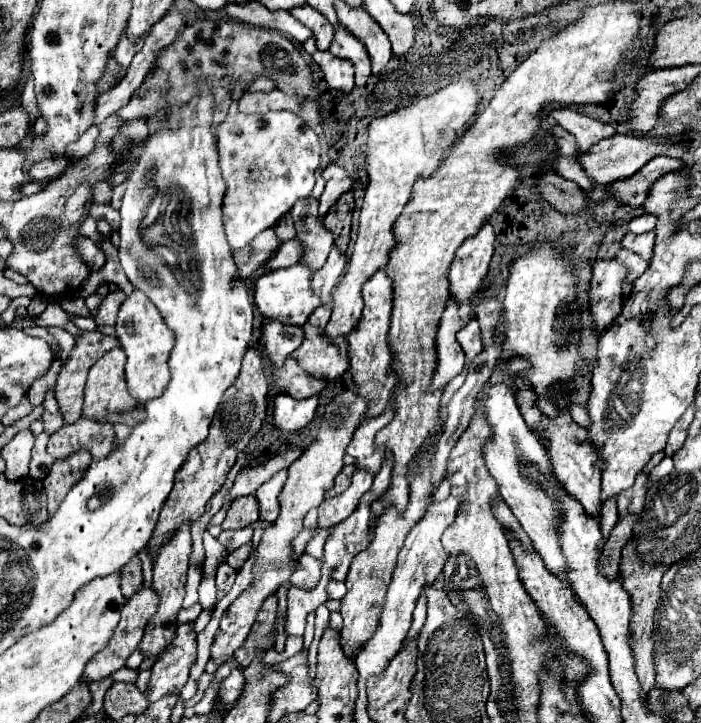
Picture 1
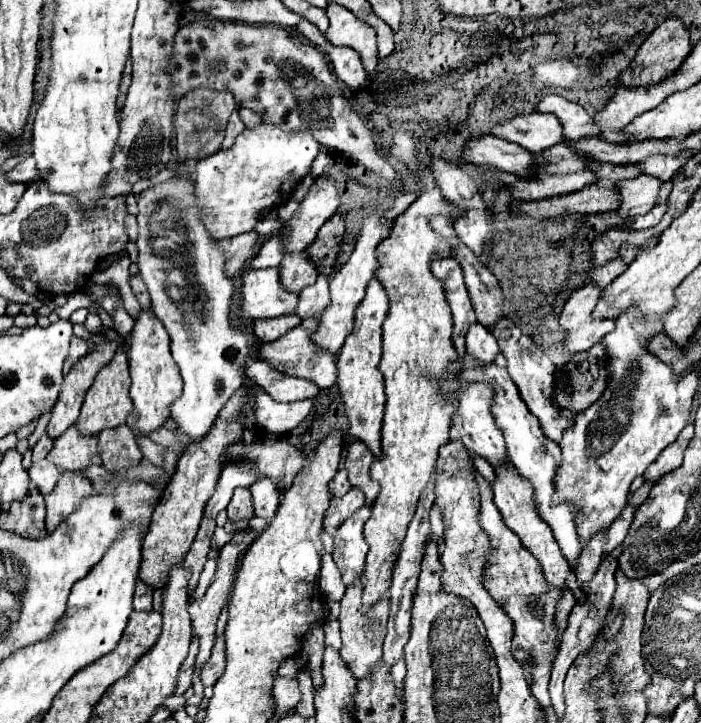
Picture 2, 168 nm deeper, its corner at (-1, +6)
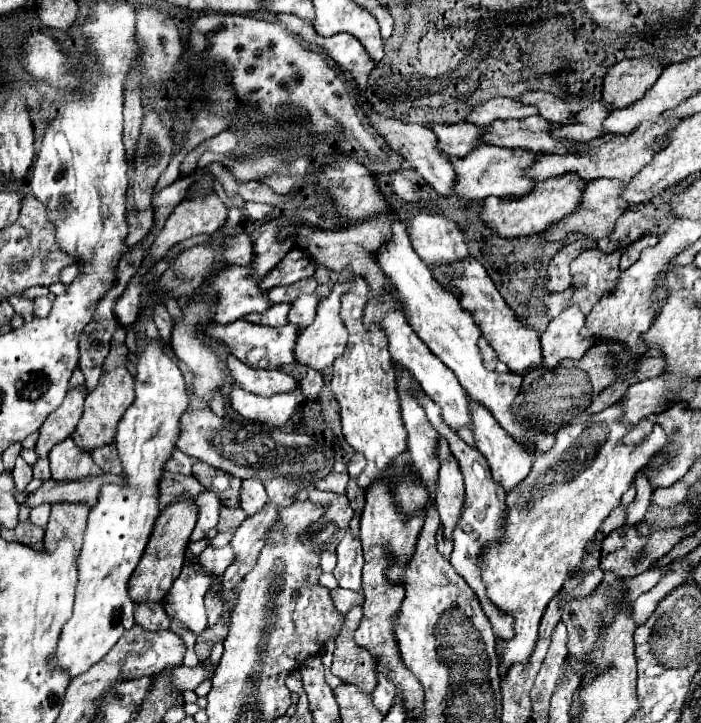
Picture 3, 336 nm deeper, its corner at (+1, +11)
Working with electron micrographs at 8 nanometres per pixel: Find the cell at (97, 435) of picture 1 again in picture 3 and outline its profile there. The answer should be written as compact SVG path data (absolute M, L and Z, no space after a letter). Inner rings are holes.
M70 437L50 451L50 467L52 477L58 481L76 481L78 477L96 477L102 473L92 457L78 449Z

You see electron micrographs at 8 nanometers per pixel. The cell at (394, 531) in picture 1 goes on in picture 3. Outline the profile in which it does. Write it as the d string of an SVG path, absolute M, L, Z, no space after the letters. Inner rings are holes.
M352 607L346 615L346 623L336 639L332 673L342 683L356 685L362 693L372 693L376 687L376 665L368 651L360 649L354 641L354 631L362 619L362 607Z

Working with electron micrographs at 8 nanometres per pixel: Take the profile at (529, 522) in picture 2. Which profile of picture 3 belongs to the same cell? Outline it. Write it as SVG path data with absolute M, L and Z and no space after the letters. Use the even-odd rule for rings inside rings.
M472 401L472 433L474 433L476 449L488 459L494 479L506 491L510 491L514 485L518 485L530 473L532 455L524 453L524 449L520 449L520 445L516 445L516 441L512 441L512 437L508 437L508 433L504 433L504 429L500 429L500 423L492 417L492 413L488 413L488 409L484 409L484 405L478 405L478 401Z

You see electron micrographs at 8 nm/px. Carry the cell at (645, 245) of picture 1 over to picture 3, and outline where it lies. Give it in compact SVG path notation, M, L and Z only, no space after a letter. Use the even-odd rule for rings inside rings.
M642 237L640 241L630 243L630 245L624 249L624 255L622 255L622 259L620 259L620 269L624 271L624 269L628 269L630 265L634 265L634 263L638 261L642 249L646 249L646 247L650 247L650 245L656 245L656 243L658 243L658 237Z

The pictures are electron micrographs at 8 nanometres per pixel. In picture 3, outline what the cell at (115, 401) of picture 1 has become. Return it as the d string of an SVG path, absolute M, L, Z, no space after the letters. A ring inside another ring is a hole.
M116 367L108 373L104 373L100 385L86 397L84 415L82 415L76 431L72 433L72 439L76 441L76 445L84 453L92 453L96 447L110 445L116 435L116 425L118 425L120 417L124 415L124 411L132 405L132 401L134 401L134 377L128 373L128 369Z

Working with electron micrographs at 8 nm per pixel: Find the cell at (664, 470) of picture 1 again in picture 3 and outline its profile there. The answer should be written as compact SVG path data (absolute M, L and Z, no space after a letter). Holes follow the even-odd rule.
M616 507L614 511L612 511L612 515L608 517L608 521L600 527L600 533L606 537L606 535L610 535L612 531L616 531L622 523L624 523L624 517L626 517L626 509L624 507Z

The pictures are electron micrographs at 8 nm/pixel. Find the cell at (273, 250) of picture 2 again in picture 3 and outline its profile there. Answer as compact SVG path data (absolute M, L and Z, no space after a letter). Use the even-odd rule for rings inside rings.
M238 233L224 241L222 259L230 265L250 265L252 263L252 243L246 233Z

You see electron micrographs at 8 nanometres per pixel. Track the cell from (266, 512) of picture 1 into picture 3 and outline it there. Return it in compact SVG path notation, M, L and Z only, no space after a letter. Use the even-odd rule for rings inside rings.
M244 479L242 489L240 489L240 507L246 511L246 515L254 515L260 511L268 501L266 489L260 479Z

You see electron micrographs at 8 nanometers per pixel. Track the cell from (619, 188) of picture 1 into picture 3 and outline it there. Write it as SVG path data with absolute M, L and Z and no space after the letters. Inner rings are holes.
M568 173L562 177L548 179L544 183L536 183L524 197L486 197L482 201L482 211L478 213L478 219L506 239L542 233L548 229L548 225L560 221L580 205L584 189L586 183L582 183L576 173Z

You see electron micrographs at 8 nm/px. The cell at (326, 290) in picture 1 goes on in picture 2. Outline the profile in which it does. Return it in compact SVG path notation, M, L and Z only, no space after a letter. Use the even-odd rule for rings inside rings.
M318 276L316 284L306 286L300 292L300 302L298 302L298 310L296 314L300 318L306 316L320 316L322 310L330 304L330 294L328 294L328 278L326 276Z

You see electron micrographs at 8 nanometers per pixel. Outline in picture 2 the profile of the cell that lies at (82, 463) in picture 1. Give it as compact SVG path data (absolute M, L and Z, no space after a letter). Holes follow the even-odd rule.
M60 472L60 478L52 492L46 494L46 530L52 532L80 500L94 494L94 486L80 472Z

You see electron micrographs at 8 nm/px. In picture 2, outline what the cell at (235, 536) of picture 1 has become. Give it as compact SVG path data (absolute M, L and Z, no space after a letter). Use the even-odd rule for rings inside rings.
M216 528L212 534L211 548L222 548L232 536L234 536L234 532L226 532L224 528Z

